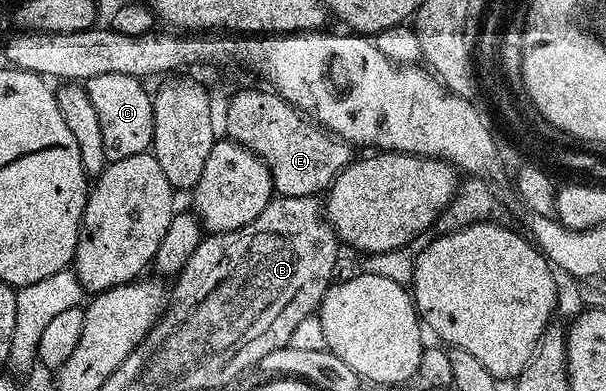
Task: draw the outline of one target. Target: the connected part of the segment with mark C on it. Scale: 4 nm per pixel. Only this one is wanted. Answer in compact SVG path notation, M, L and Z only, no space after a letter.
M94 75L86 83L90 103L98 111L98 124L102 127L102 147L106 147L106 159L109 163L126 159L151 150L154 135L153 94L143 80L130 75Z

